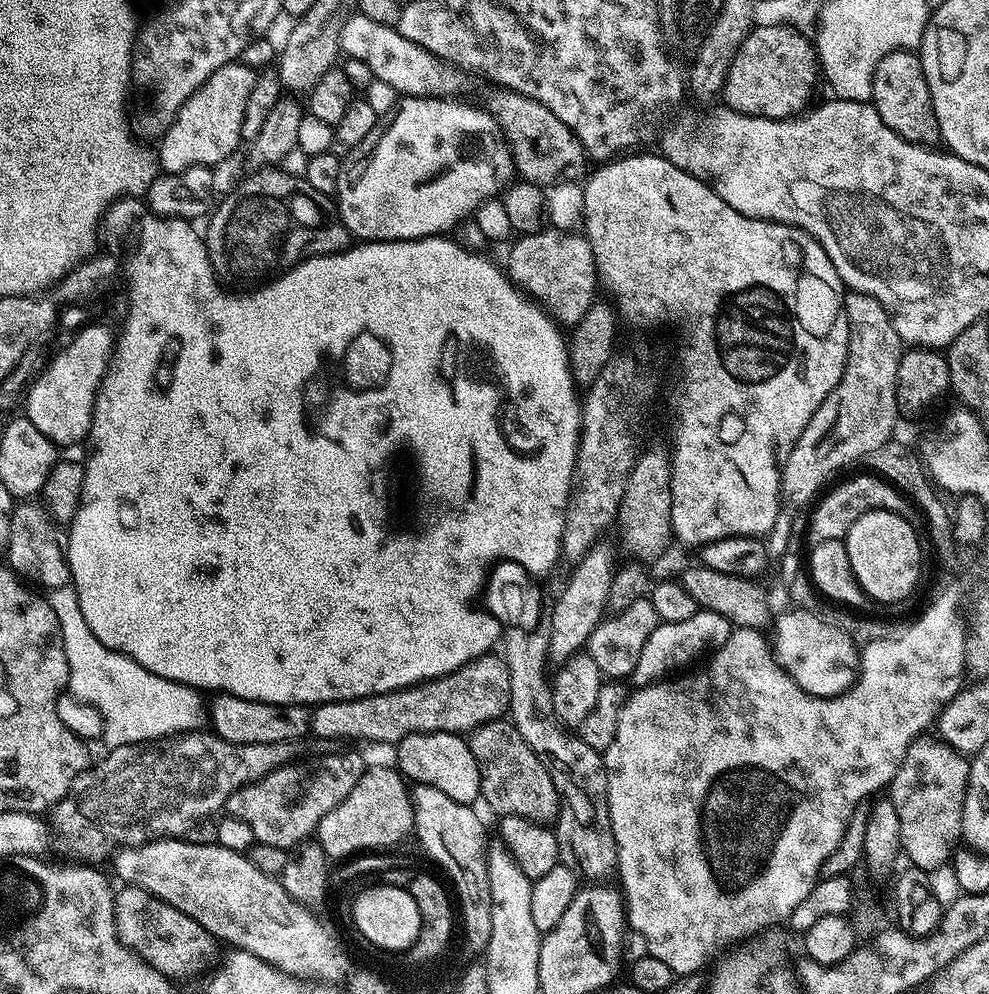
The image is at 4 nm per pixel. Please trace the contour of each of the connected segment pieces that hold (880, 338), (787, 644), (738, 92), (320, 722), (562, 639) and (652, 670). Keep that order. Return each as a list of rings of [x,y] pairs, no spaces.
[[[851,290],[845,291],[844,309],[848,323],[844,373],[822,406],[814,410],[814,418],[810,418],[806,430],[802,430],[794,450],[790,450],[782,465],[780,491],[792,506],[811,505],[835,472],[850,467],[855,460],[863,461],[864,456],[891,441],[896,418],[901,415],[895,402],[895,382],[906,345],[898,338],[890,314],[878,298]]]
[[[797,610],[784,612],[771,625],[770,648],[777,664],[802,690],[811,696],[836,696],[845,692],[856,681],[860,667],[860,652],[850,638],[833,625],[819,619],[814,613]]]
[[[785,25],[754,27],[734,54],[728,77],[725,80],[722,100],[733,112],[747,116],[761,116],[771,120],[786,120],[803,113],[809,107],[812,87],[818,80],[818,59],[815,47],[807,35],[801,35],[795,28]]]
[[[499,655],[479,656],[445,676],[426,680],[423,684],[412,684],[386,694],[374,694],[357,700],[332,700],[328,704],[317,704],[310,712],[310,732],[320,740],[365,740],[368,744],[395,746],[402,738],[419,732],[471,733],[472,729],[487,721],[503,717],[508,709],[507,666]]]
[[[597,542],[588,549],[580,560],[575,561],[572,573],[568,576],[568,581],[564,584],[564,589],[560,592],[556,604],[551,605],[552,617],[548,659],[552,662],[563,662],[570,657],[577,655],[587,645],[590,634],[600,625],[600,621],[605,619],[606,611],[609,607],[610,586],[614,582],[614,574],[618,567],[616,560],[616,548],[612,544]]]
[[[697,610],[693,616],[686,618],[686,622],[677,624],[664,624],[657,626],[654,634],[646,638],[646,646],[642,646],[642,654],[638,654],[638,662],[634,666],[630,680],[636,688],[646,688],[650,684],[663,681],[675,668],[684,668],[691,660],[696,660],[700,655],[711,654],[721,648],[730,638],[733,625],[722,614],[714,614]]]

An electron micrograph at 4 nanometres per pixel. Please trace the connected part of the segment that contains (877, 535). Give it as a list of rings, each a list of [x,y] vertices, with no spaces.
[[[886,510],[862,514],[862,518],[850,526],[848,535],[843,539],[846,554],[850,558],[854,578],[869,601],[896,604],[915,590],[920,580],[920,540],[916,537],[916,530],[916,524]]]

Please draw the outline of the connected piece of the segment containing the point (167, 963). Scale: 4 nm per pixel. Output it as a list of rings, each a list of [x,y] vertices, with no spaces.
[[[131,886],[121,887],[115,897],[114,918],[118,938],[131,952],[137,952],[163,976],[188,976],[191,972],[198,971],[211,958],[214,937],[202,926],[198,926],[194,918],[182,914],[182,910],[162,902],[146,890]]]

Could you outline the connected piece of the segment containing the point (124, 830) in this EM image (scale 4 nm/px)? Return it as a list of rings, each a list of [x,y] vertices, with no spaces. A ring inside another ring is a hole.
[[[211,730],[177,732],[175,736],[123,744],[111,749],[101,764],[93,763],[87,772],[74,778],[68,793],[56,803],[55,831],[59,835],[61,832],[78,851],[88,856],[105,857],[117,846],[135,846],[150,840],[183,837],[187,825],[211,817],[216,814],[212,812],[219,808],[221,811],[227,805],[230,794],[242,785],[270,774],[270,770],[280,764],[289,763],[294,756],[292,750],[292,744],[231,744]]]

